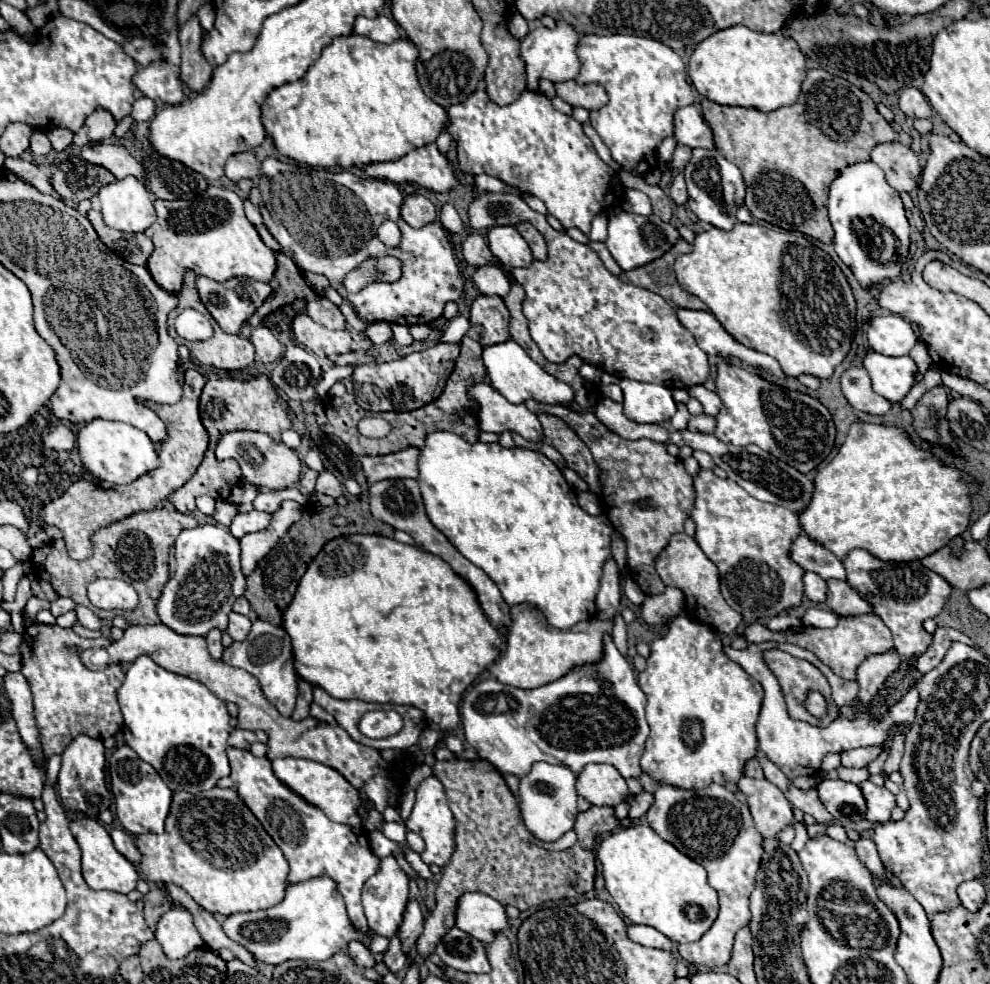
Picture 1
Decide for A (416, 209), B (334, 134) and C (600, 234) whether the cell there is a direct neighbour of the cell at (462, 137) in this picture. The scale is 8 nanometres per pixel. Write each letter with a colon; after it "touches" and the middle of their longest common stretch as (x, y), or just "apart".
A: apart
B: touches (447, 118)
C: touches (593, 219)

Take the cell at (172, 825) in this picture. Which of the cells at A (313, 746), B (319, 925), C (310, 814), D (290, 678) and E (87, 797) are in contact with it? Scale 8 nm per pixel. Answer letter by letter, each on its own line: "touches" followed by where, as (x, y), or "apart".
A: apart
B: touches (259, 909)
C: touches (265, 831)
D: apart
E: apart

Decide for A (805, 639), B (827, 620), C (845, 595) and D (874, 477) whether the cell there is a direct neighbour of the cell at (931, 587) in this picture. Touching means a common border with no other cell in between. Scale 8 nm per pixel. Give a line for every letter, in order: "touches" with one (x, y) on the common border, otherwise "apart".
A: touches (886, 626)
B: apart
C: touches (860, 594)
D: touches (878, 557)

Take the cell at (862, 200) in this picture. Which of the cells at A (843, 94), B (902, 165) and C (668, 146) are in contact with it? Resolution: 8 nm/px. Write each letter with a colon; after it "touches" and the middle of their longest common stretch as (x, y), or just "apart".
A: touches (828, 195)
B: touches (885, 176)
C: apart

